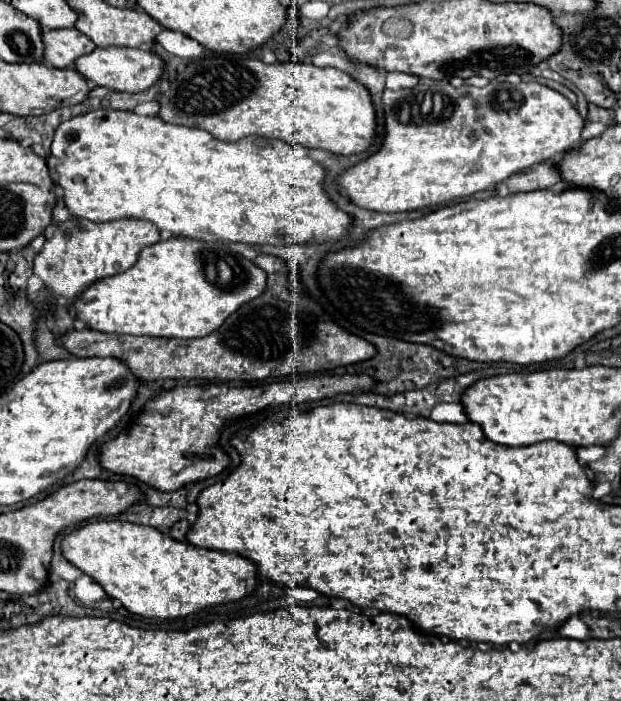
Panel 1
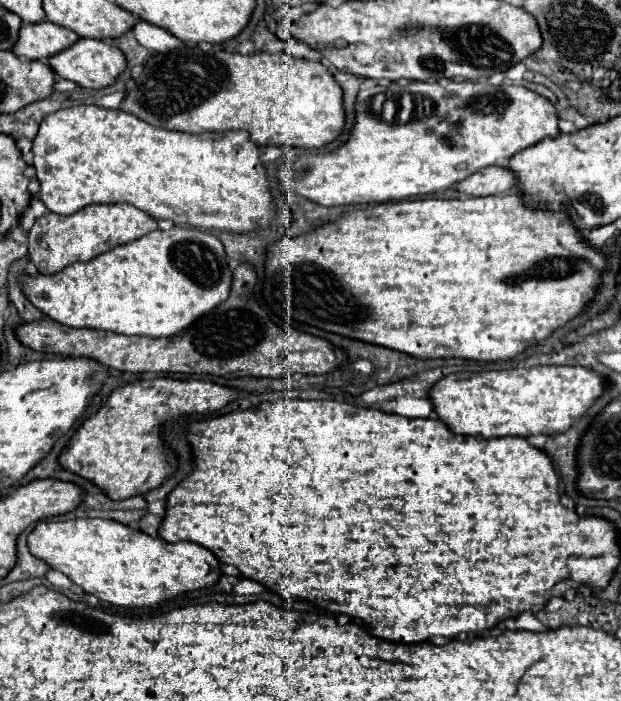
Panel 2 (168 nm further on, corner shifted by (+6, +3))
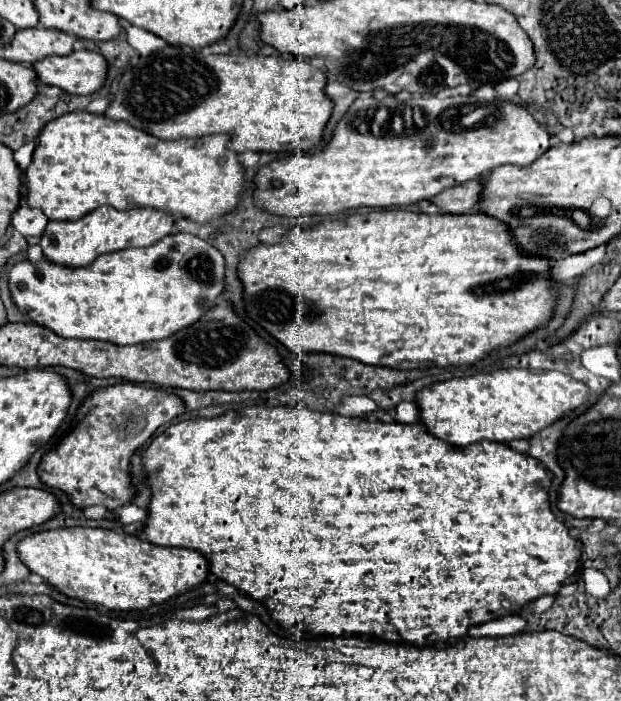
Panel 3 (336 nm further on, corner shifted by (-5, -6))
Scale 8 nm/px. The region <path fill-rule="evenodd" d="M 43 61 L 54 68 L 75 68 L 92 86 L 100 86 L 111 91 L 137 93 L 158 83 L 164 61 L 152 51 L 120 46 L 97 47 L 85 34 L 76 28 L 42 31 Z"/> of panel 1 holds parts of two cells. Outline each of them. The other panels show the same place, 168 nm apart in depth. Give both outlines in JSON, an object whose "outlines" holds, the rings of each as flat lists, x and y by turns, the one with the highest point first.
{"outlines":[[[76,28,42,31,43,61,54,68,73,68,75,60,88,55,97,46]],[[108,46,94,48,88,55,80,56,75,60,73,68,92,86,100,86,117,92,137,93,158,83,165,65,164,61,152,51,145,52,138,48]]]}

